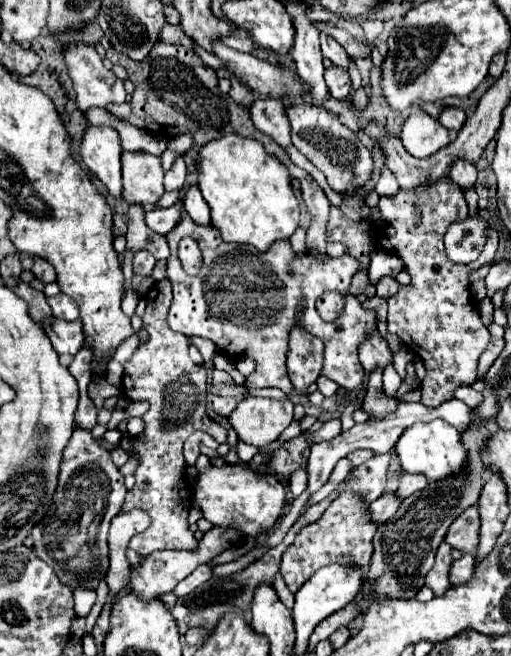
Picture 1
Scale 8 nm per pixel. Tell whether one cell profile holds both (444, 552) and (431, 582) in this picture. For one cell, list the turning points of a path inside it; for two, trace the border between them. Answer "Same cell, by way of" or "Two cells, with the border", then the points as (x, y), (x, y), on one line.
Same cell, by way of (438, 562)

